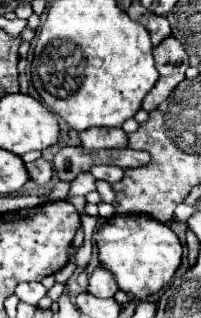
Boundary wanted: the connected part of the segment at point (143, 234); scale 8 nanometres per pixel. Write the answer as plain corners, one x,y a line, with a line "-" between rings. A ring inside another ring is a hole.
110,217
98,227
96,245
102,267
114,273
122,291
138,299
158,293
182,261
182,243
176,233
166,223
150,221
150,217

